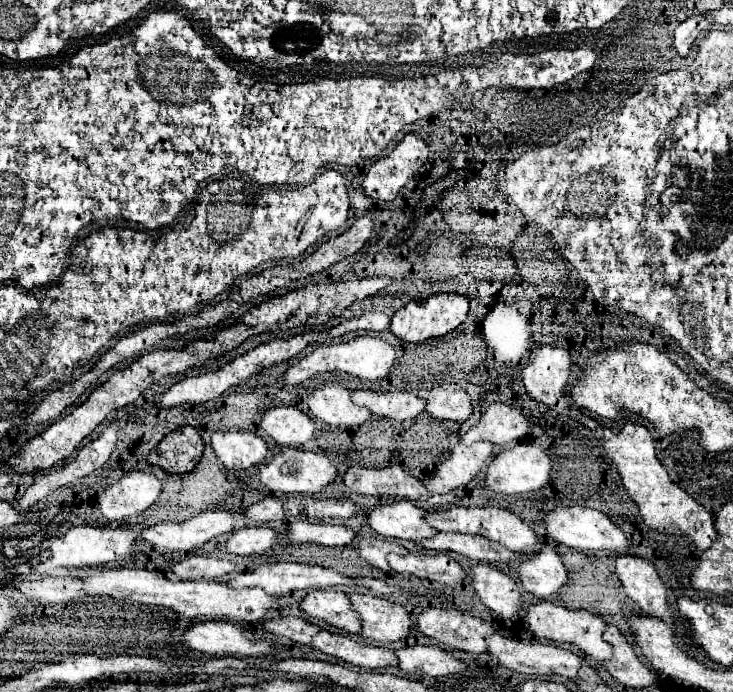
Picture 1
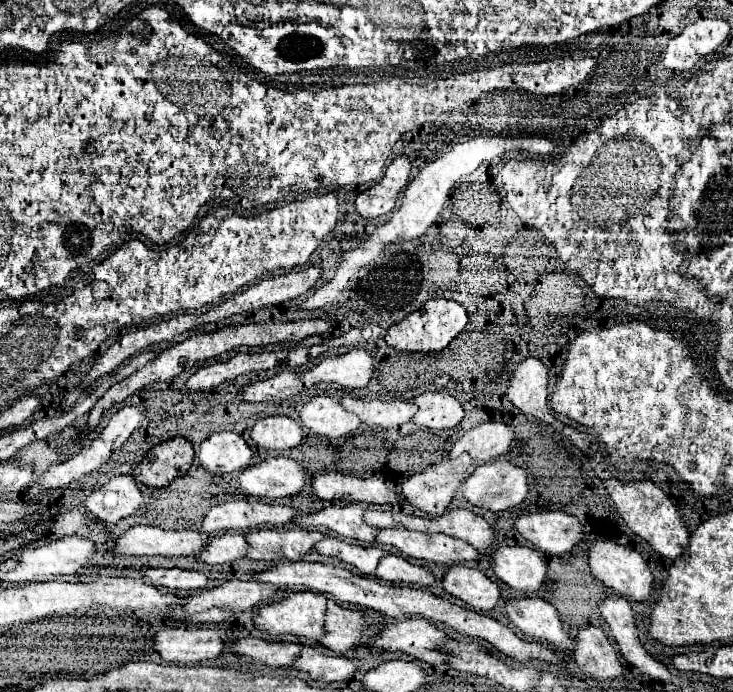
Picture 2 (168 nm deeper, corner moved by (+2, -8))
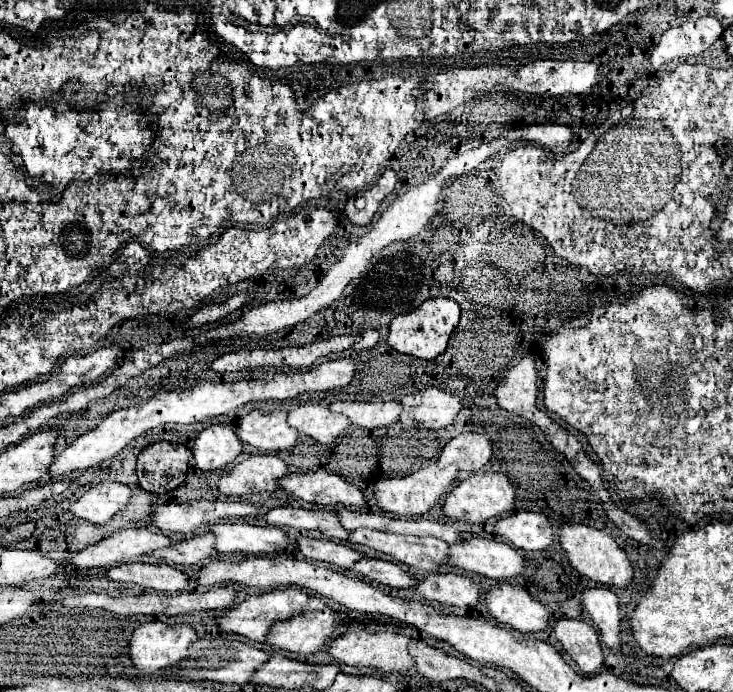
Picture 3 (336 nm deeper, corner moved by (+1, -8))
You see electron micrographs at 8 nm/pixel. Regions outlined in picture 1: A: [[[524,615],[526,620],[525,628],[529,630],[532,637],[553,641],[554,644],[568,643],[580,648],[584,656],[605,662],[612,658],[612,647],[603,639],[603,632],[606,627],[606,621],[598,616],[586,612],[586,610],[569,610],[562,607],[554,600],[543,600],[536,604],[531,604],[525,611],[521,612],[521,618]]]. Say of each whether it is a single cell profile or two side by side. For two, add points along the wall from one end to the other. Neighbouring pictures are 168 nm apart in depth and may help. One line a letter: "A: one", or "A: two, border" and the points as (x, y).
A: one

